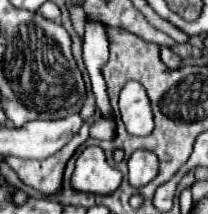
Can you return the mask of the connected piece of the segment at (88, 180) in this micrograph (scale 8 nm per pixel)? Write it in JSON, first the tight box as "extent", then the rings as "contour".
{"extent":[71,146,123,194],"contour":[[[87,146],[81,152],[71,176],[71,186],[77,192],[113,194],[121,182],[123,174],[107,164],[105,152],[99,146]]]}

